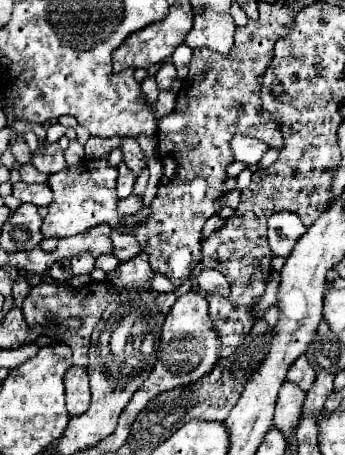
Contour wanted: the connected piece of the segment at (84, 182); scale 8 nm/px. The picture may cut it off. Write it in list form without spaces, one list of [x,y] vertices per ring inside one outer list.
[[[106,157],[102,159],[84,159],[84,163],[76,165],[76,167],[66,167],[64,171],[50,175],[48,185],[54,193],[54,201],[48,207],[48,215],[44,217],[42,223],[42,237],[50,239],[62,239],[62,237],[70,237],[70,235],[78,235],[88,231],[94,225],[100,223],[108,223],[112,225],[114,231],[132,231],[138,229],[146,223],[148,215],[150,215],[150,205],[142,207],[136,215],[120,215],[118,213],[118,195],[116,195],[116,169],[110,167],[106,163]]]

